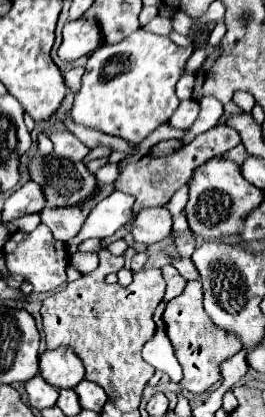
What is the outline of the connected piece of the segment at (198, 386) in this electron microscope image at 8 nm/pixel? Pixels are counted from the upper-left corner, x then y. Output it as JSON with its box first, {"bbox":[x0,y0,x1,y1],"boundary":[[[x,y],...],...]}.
{"bbox":[162,281,242,393],"boundary":[[[188,281],[186,289],[182,291],[182,295],[178,295],[172,301],[166,303],[162,319],[164,319],[164,325],[166,325],[168,339],[172,341],[176,357],[178,357],[182,369],[184,369],[184,377],[178,383],[178,387],[180,389],[188,389],[190,393],[204,393],[214,383],[222,381],[220,365],[228,357],[236,355],[242,349],[242,345],[240,345],[240,339],[236,335],[216,327],[214,321],[204,311],[200,281]]]}

